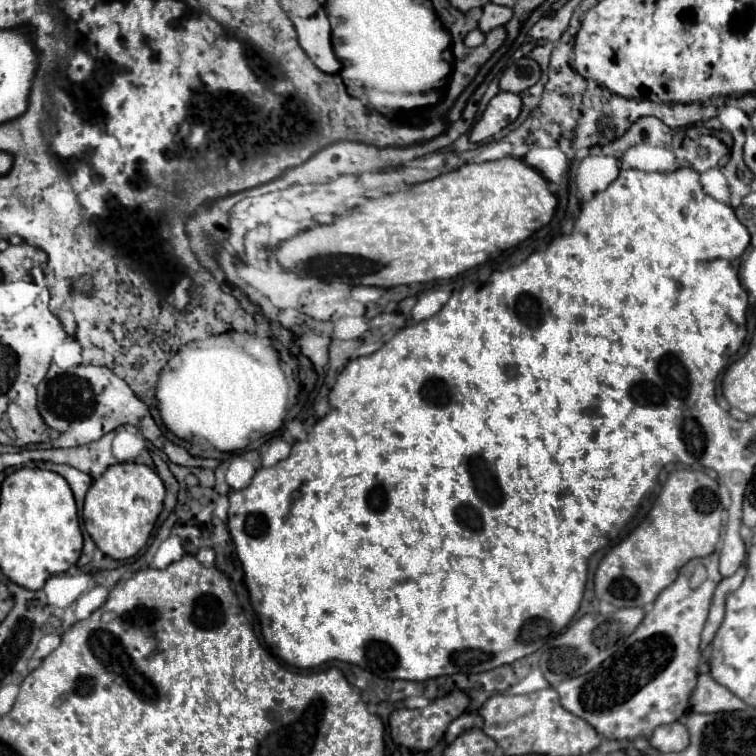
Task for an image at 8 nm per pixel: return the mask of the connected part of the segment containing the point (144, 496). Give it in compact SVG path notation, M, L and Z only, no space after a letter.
M115 463L99 479L93 481L85 497L83 523L95 545L113 559L129 559L137 555L163 509L165 485L161 477L147 465L141 463Z

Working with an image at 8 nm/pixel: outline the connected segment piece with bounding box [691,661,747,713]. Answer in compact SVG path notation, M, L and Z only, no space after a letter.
M703 661L699 665L697 687L691 693L691 709L699 713L719 713L719 711L737 711L745 707L747 705L737 695L733 695L727 687L719 685L711 677L709 663Z

